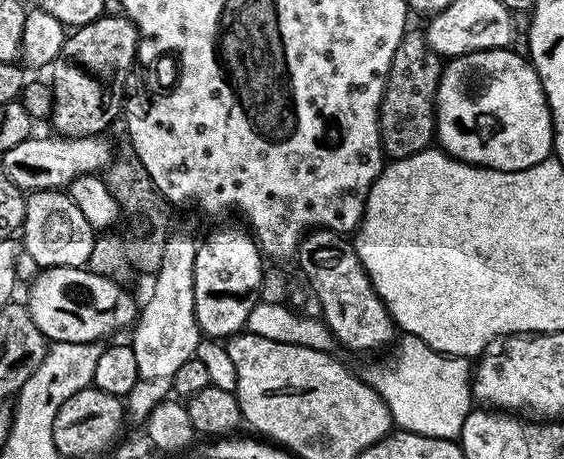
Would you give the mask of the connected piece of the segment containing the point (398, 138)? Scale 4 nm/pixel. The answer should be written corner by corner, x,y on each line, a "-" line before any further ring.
411,28
400,39
400,47
396,47
396,55
392,55
386,90
378,108
382,152
387,158
416,155
431,148
436,137
434,103
438,99
443,64
443,58
426,42
426,34
421,28

